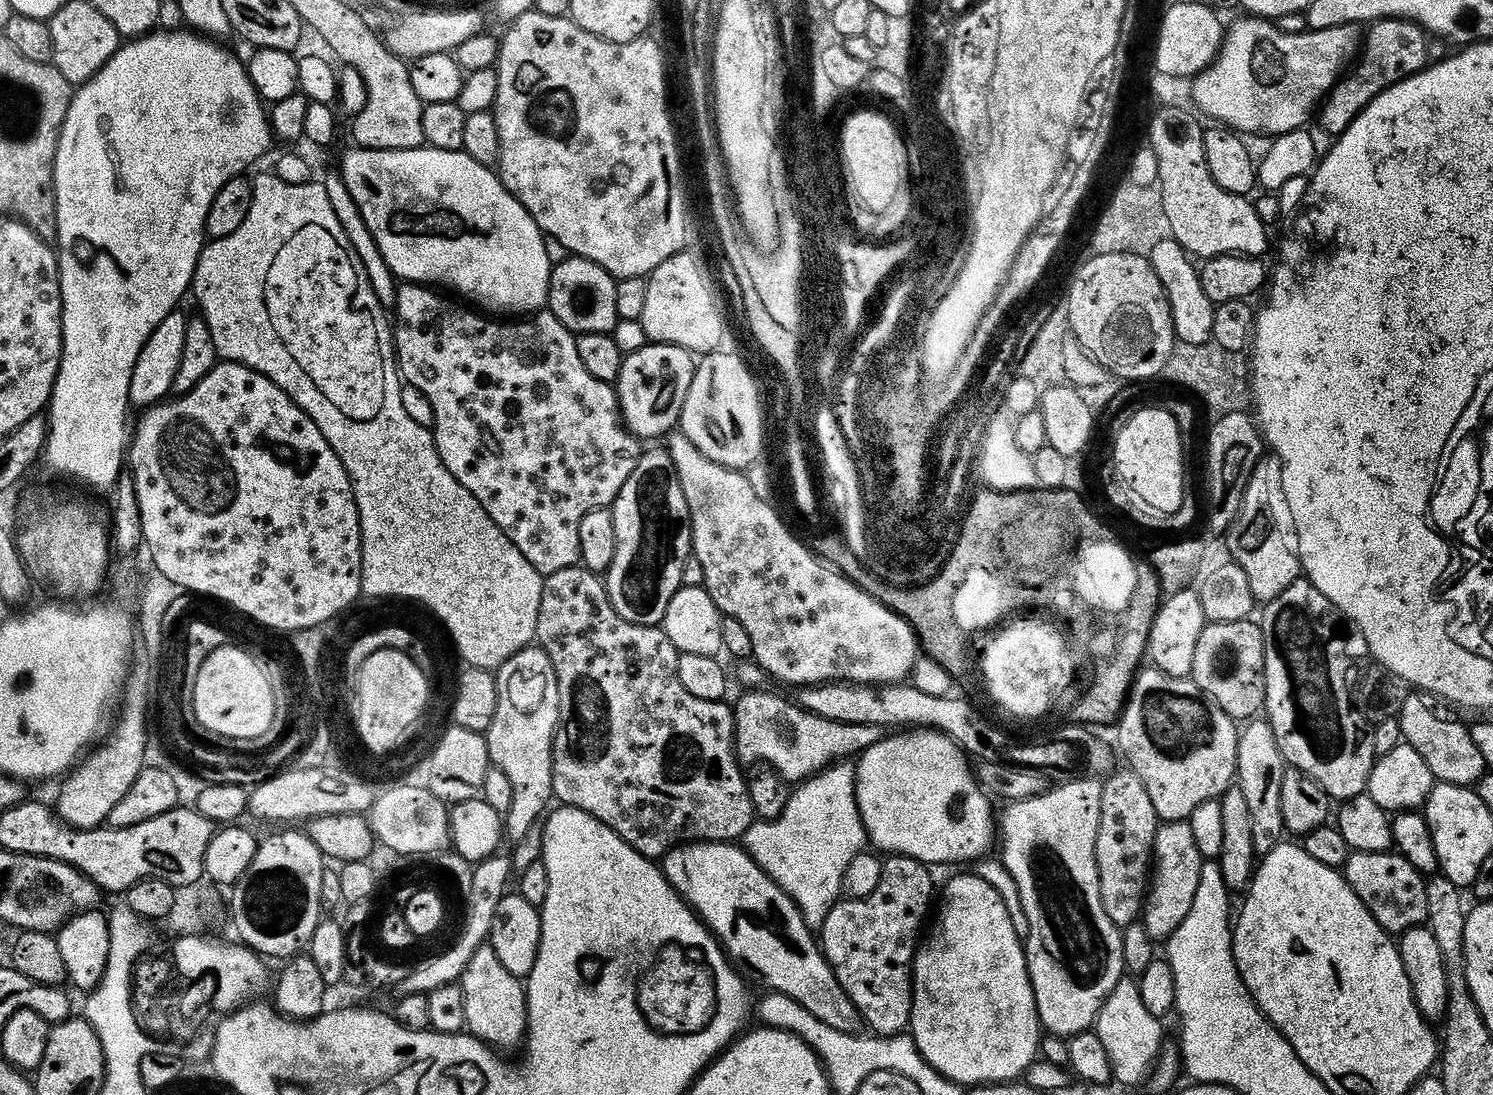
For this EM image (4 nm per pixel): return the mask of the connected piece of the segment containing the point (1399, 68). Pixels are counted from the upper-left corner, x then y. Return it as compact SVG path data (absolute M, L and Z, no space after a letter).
M1378 20L1367 25L1362 51L1351 65L1350 71L1336 81L1326 97L1326 102L1319 105L1318 123L1330 133L1342 133L1350 126L1353 118L1364 111L1366 105L1371 104L1374 97L1381 96L1399 80L1421 72L1426 67L1424 39L1424 29L1409 20Z

